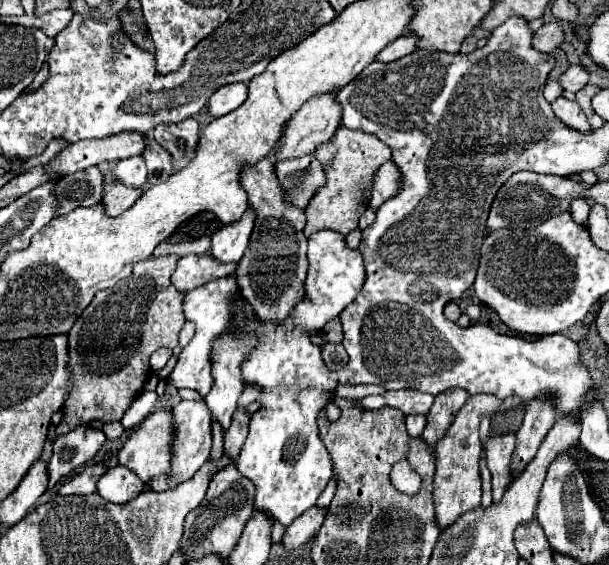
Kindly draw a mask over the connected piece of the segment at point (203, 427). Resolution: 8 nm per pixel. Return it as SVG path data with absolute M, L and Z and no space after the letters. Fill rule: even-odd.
M182 400L172 408L174 414L174 428L176 428L176 440L174 440L174 452L172 452L172 472L170 476L158 476L150 482L150 488L156 492L164 492L166 488L174 488L180 482L194 476L194 472L208 460L210 446L212 446L212 434L210 434L210 410L206 402L188 402Z

